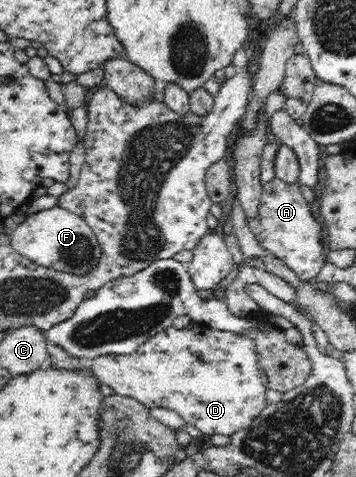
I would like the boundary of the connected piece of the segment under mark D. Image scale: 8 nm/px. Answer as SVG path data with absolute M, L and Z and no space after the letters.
M170 327L156 333L151 339L138 346L138 349L130 355L120 354L104 354L92 359L92 364L89 369L92 371L92 375L96 377L98 382L106 383L109 385L114 393L130 397L134 400L140 401L146 408L162 408L172 413L174 419L185 424L194 425L200 429L200 431L207 435L229 435L248 427L259 415L268 407L268 400L266 400L267 391L269 390L268 376L265 374L261 363L259 363L258 352L254 341L250 340L250 337L240 333L231 333L228 331L216 330L213 328L204 331L204 333L194 333L194 331L188 331L188 329L175 329Z

